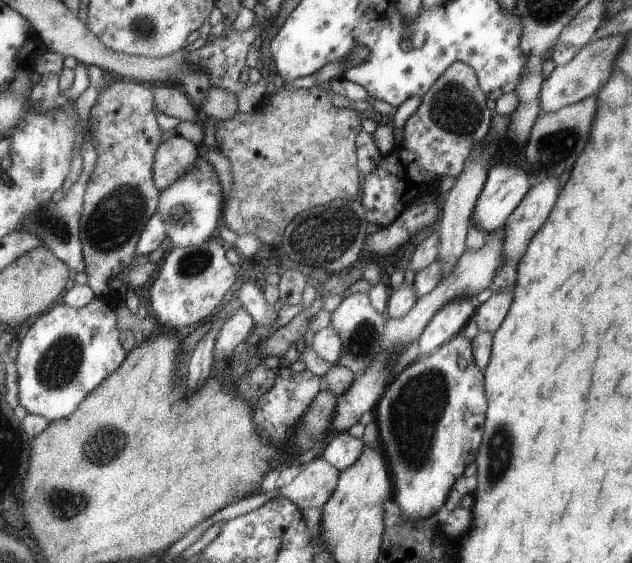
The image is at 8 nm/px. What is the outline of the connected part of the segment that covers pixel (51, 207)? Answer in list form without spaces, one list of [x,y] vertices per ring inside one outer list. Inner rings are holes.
[[[87,143],[83,147],[81,155],[84,163],[83,171],[81,171],[78,181],[70,183],[56,200],[49,199],[47,203],[43,203],[42,207],[39,207],[39,210],[33,211],[18,230],[19,232],[29,231],[33,237],[37,235],[43,241],[43,246],[53,252],[59,260],[67,263],[73,273],[85,272],[86,265],[80,241],[80,218],[83,210],[85,187],[87,187],[87,181],[91,177],[91,171],[97,165],[97,151],[95,151],[93,144]]]

